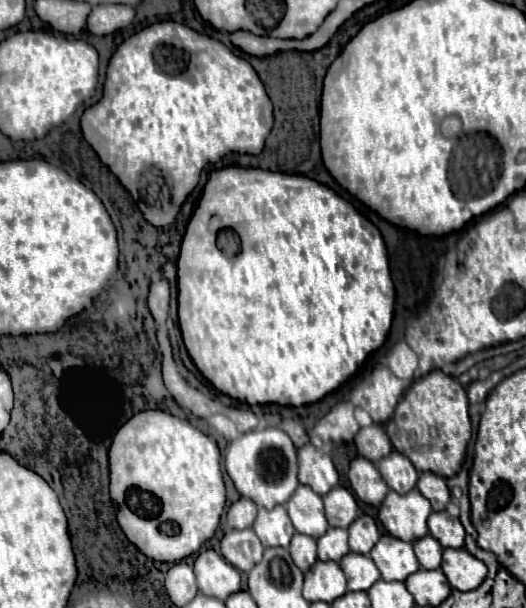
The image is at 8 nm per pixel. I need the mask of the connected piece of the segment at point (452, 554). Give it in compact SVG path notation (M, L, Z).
M444 548L440 568L446 574L450 586L460 592L478 588L478 584L482 584L486 578L486 564L466 552L466 548Z

